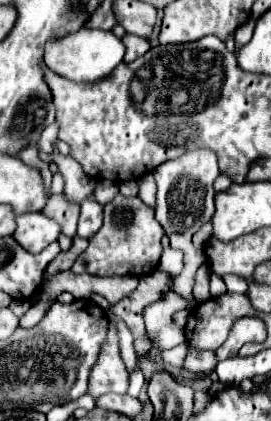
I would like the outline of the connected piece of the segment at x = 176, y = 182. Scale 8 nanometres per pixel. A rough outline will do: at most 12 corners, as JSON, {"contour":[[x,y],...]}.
{"contour":[[185,152],[153,170],[155,218],[185,252],[173,290],[191,300],[205,256],[191,236],[215,212],[217,156]]}

